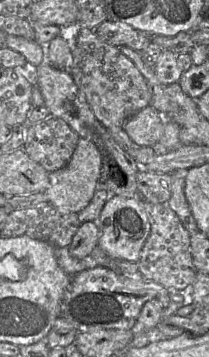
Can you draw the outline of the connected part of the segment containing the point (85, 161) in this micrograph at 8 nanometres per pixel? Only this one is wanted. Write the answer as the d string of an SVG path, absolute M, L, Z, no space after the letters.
M79 138L69 162L59 170L49 173L49 183L45 190L49 204L62 213L79 213L91 201L97 189L101 170L101 155L96 145Z

